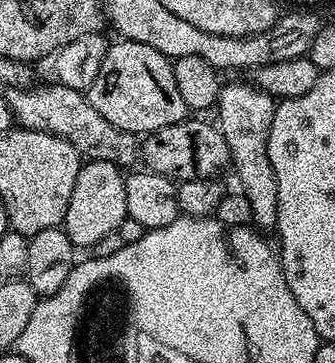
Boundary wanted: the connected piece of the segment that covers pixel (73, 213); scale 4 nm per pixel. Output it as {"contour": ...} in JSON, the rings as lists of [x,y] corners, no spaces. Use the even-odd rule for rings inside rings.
{"contour":[[[105,160],[84,161],[77,172],[77,180],[73,184],[73,196],[69,196],[69,208],[65,212],[61,227],[69,236],[69,240],[76,248],[83,246],[95,248],[106,243],[108,241],[106,238],[122,222],[127,221],[124,171]]]}

